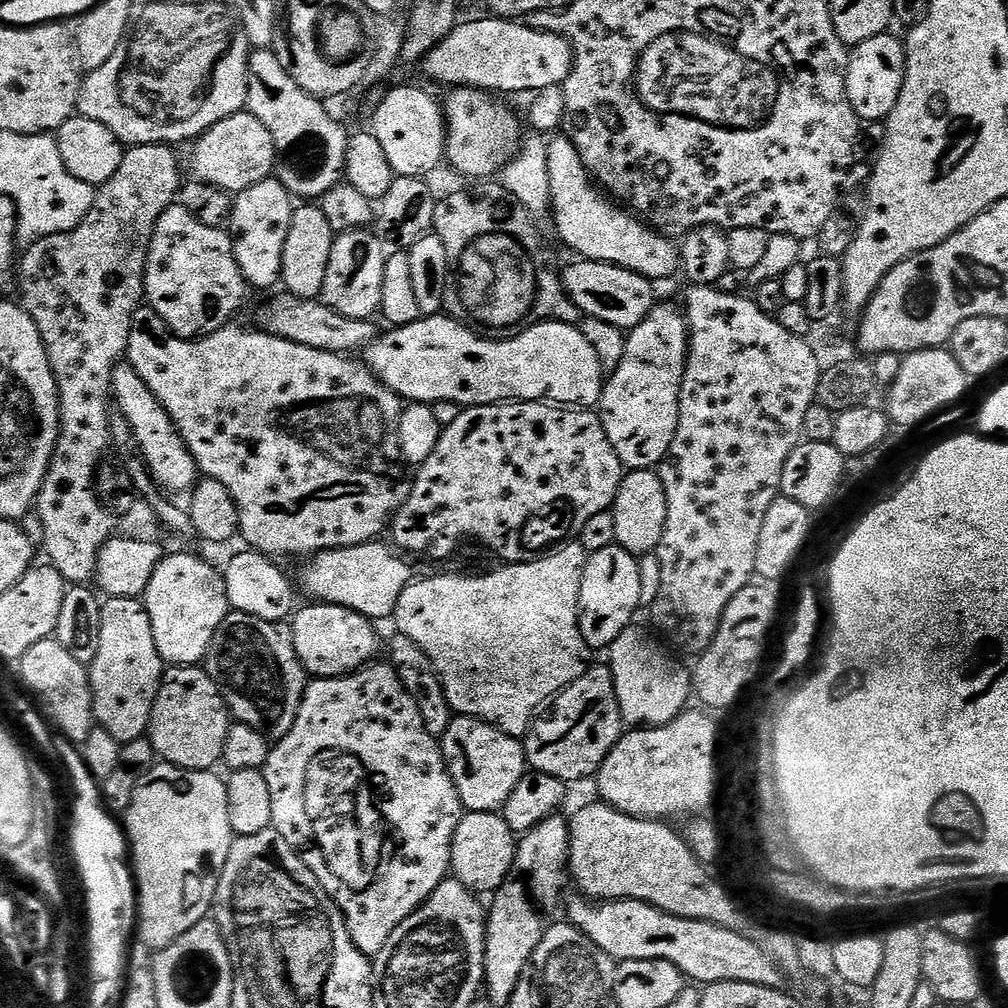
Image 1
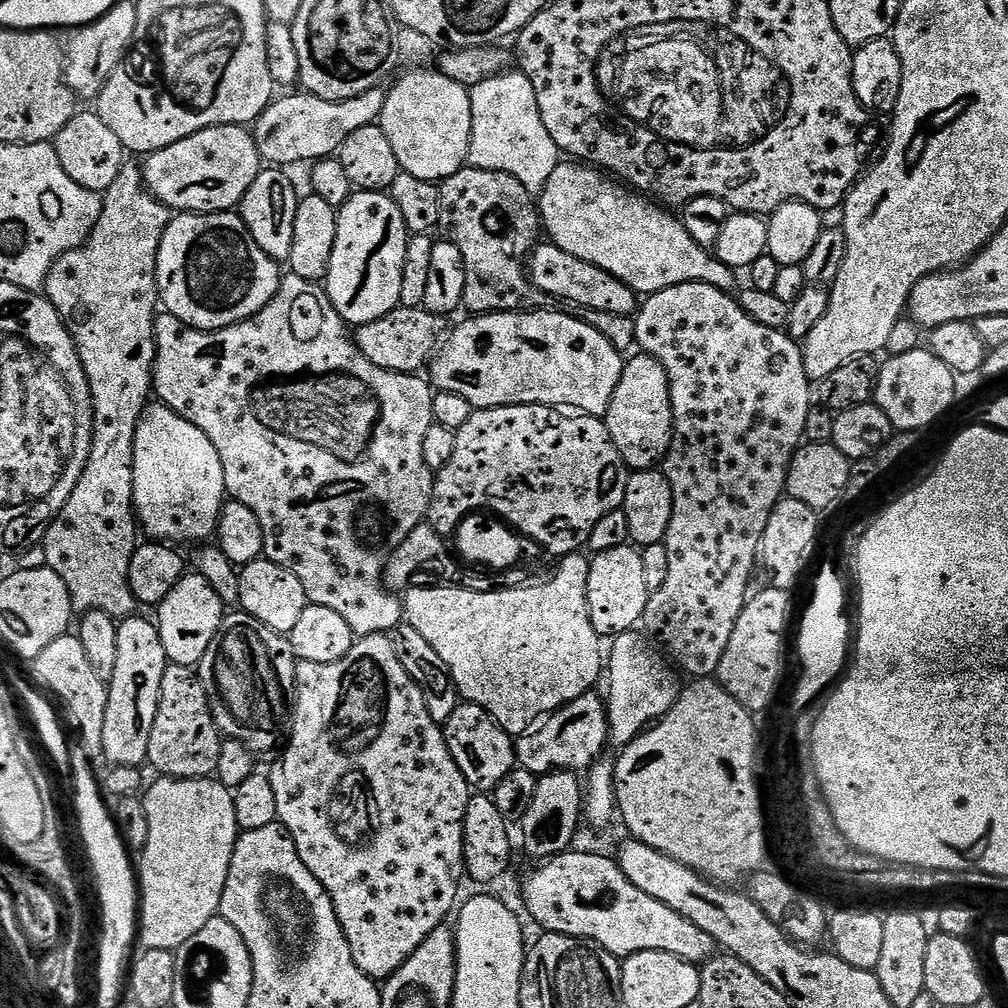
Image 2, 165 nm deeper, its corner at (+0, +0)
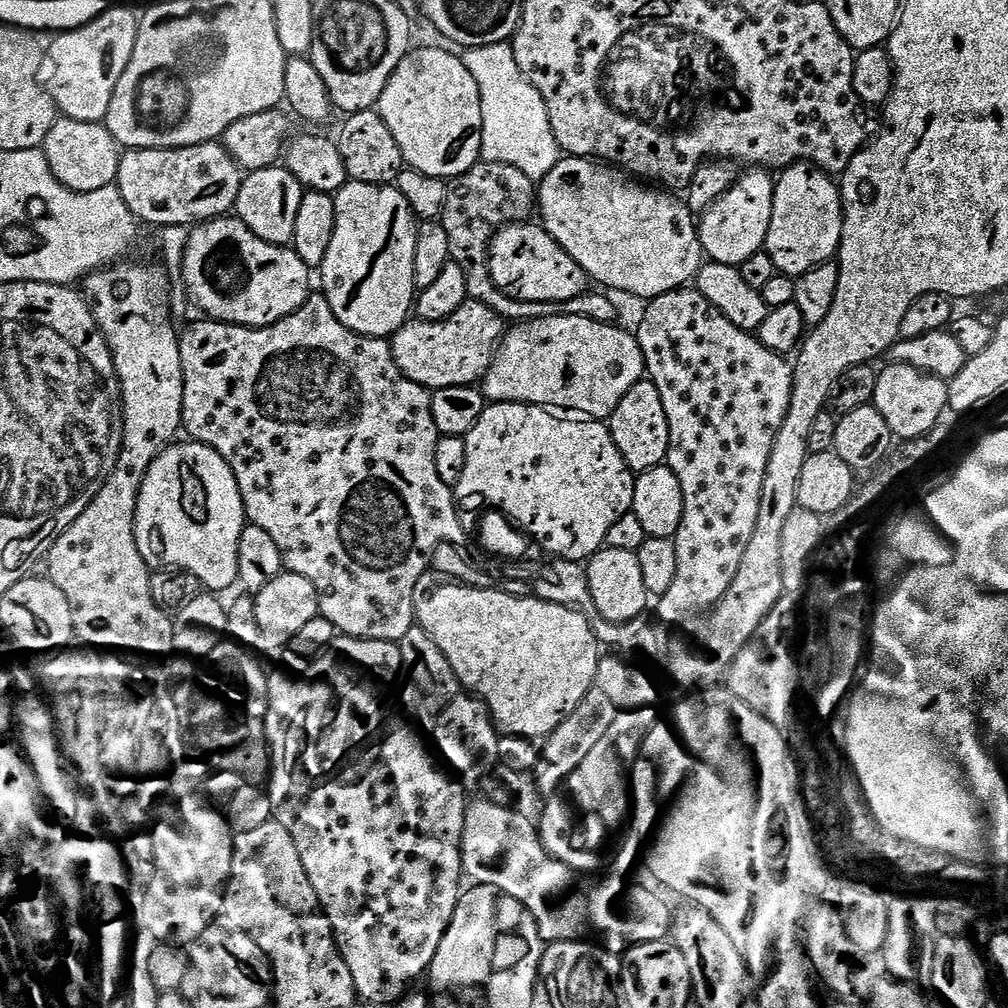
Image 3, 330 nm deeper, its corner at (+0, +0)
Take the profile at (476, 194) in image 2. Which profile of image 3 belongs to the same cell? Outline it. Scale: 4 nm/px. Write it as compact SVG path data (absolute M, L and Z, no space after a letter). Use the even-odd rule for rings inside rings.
M477 162L469 172L455 177L448 184L442 223L446 230L446 238L450 238L451 259L460 264L468 276L469 297L482 302L490 311L497 312L508 322L523 322L551 316L577 316L603 324L613 323L617 319L616 304L611 300L613 297L596 290L589 291L578 298L570 298L561 304L551 304L515 300L505 292L498 291L496 285L492 283L492 277L488 274L488 250L492 237L504 225L531 217L528 215L531 212L533 215L537 204L537 185L526 174L522 174L522 170L514 170L514 166L510 165Z

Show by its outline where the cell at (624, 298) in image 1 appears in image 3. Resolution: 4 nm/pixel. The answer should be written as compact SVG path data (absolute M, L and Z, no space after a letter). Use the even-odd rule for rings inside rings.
M513 222L492 237L488 250L488 274L496 289L515 300L561 304L589 291L588 275L539 223Z

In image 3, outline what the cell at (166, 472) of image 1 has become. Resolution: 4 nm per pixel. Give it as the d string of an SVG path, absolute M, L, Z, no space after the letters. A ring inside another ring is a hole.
M173 442L163 448L144 474L136 502L136 541L149 566L181 568L194 574L209 593L221 594L240 579L238 542L246 523L242 494L227 460L210 446Z

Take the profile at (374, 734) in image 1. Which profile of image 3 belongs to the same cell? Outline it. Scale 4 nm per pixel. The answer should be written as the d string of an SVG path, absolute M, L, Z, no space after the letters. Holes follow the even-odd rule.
M341 635L327 648L322 648L311 656L288 654L284 660L284 672L274 676L272 684L274 691L271 693L271 707L266 717L266 736L272 743L272 781L267 781L266 787L272 803L273 817L279 824L286 826L286 830L290 830L294 846L298 846L298 858L302 858L302 866L306 866L310 886L314 886L314 894L318 894L320 907L330 922L336 939L336 949L342 954L346 966L350 966L350 978L354 978L357 997L361 1001L369 1000L372 1004L391 1005L412 986L407 984L414 983L419 976L423 977L427 973L454 918L454 910L462 895L460 839L464 825L466 793L459 779L441 763L434 751L434 744L430 739L429 705L424 699L424 693L412 683L402 662L399 647L393 641L359 640L353 636Z

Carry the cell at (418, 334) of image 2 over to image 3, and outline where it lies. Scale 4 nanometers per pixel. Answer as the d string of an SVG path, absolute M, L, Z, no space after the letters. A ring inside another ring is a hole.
M469 298L444 320L409 319L390 337L392 357L406 378L426 389L476 386L492 365L505 331L503 316L490 311L482 302Z

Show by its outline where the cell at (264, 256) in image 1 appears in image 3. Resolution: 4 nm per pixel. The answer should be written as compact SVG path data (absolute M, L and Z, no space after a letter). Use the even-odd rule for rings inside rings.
M273 166L248 172L240 181L240 193L236 199L235 215L255 236L271 244L291 245L294 222L298 218L298 206L306 189L300 179L287 167Z

